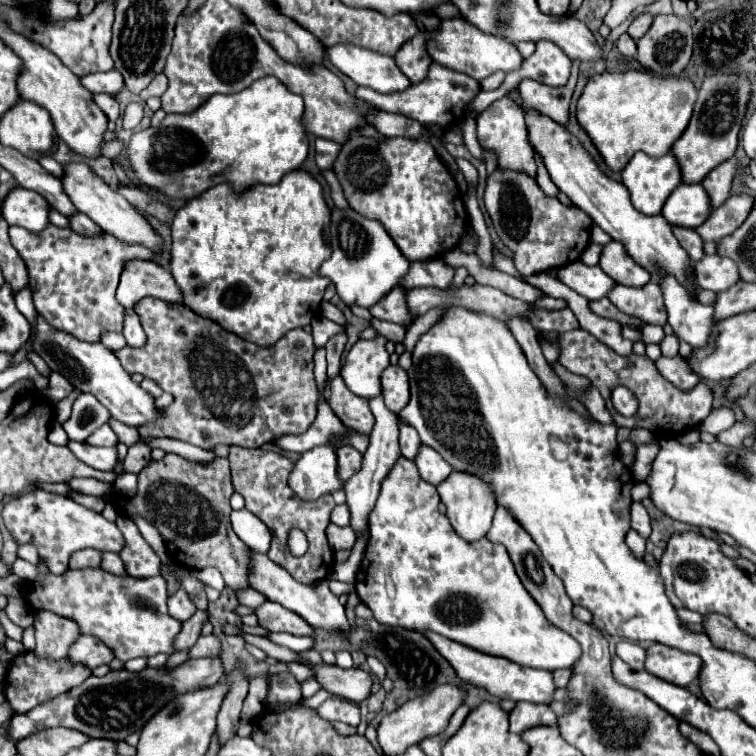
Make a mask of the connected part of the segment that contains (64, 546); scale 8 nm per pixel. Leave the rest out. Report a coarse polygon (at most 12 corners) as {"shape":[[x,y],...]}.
{"shape":[[40,488],[2,512],[60,574],[76,550],[120,552],[102,514]]}

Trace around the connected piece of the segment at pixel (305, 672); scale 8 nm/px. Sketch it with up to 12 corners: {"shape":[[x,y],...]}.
{"shape":[[287,663],[288,670],[300,683],[314,677],[312,668],[296,663]]}

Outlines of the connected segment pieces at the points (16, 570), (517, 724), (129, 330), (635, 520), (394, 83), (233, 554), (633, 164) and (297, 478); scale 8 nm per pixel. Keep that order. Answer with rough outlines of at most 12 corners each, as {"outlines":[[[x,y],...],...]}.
{"outlines":[[[17,558],[12,573],[22,580],[33,581],[38,575],[36,565]],[[518,702],[508,714],[510,732],[556,726],[548,704]],[[136,312],[124,318],[124,334],[128,346],[142,348],[146,334]],[[640,502],[630,508],[632,528],[650,536],[650,516]],[[352,44],[328,60],[358,86],[400,92],[410,86],[392,56]],[[166,454],[122,512],[172,560],[248,588],[250,548],[230,526],[230,464]],[[638,152],[622,182],[638,212],[660,214],[682,182],[678,160]],[[310,448],[294,462],[288,486],[306,502],[344,484],[336,452]]]}

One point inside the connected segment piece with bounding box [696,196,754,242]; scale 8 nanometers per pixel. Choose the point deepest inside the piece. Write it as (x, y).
(724, 220)

